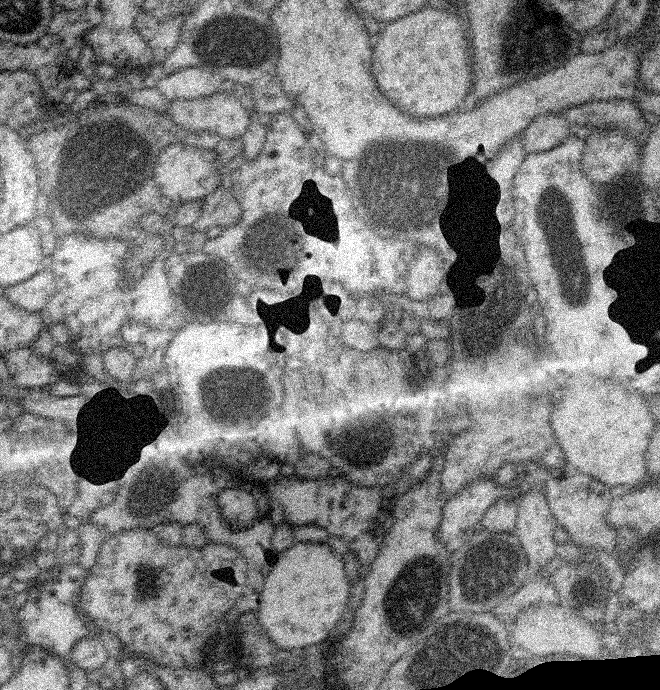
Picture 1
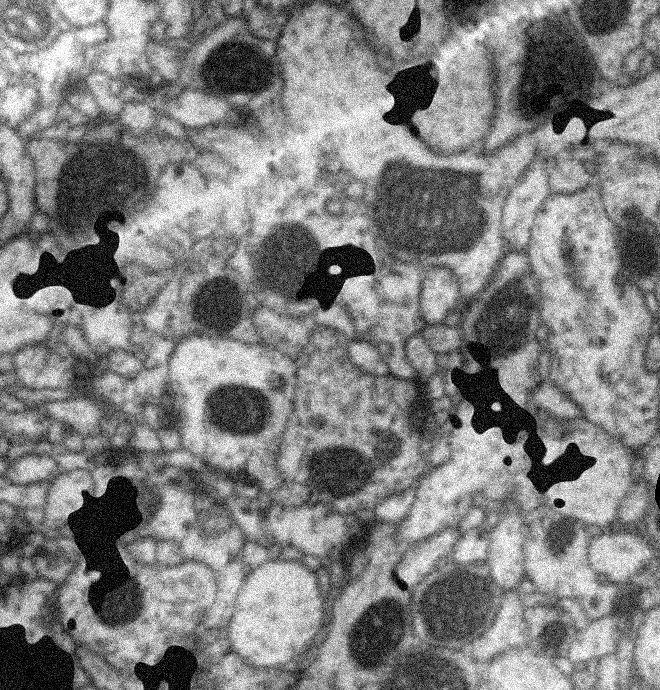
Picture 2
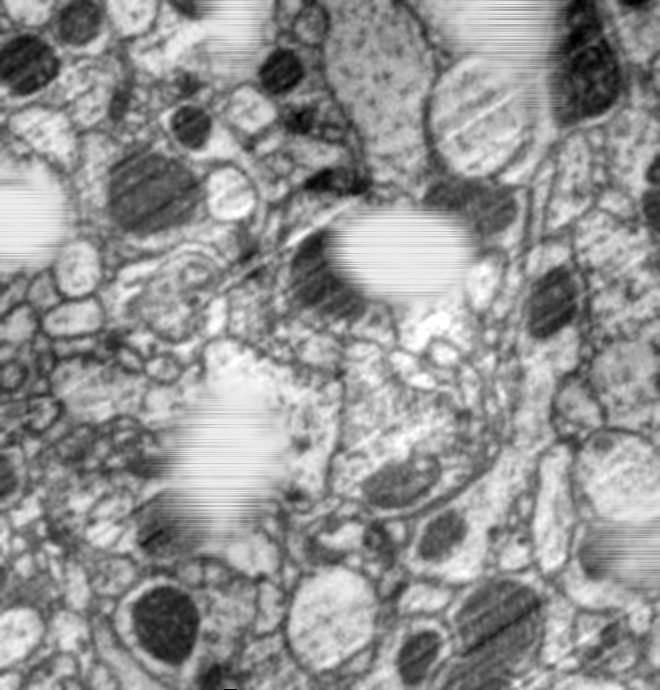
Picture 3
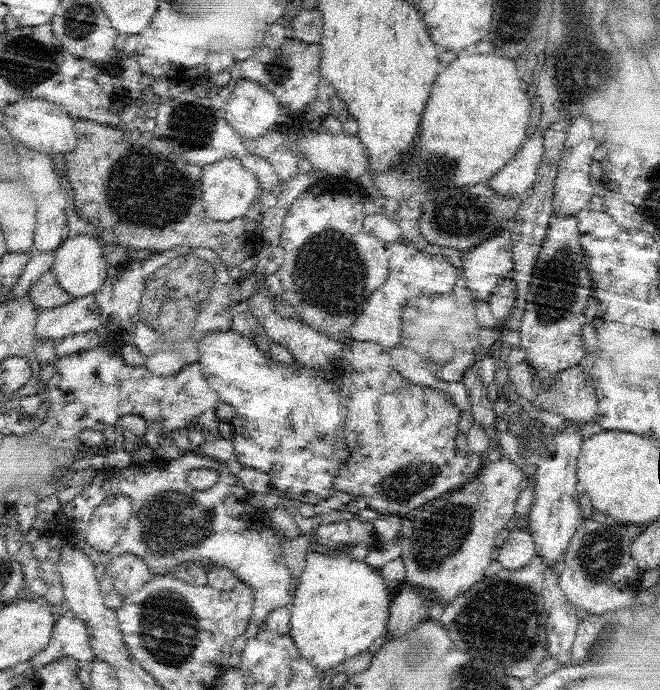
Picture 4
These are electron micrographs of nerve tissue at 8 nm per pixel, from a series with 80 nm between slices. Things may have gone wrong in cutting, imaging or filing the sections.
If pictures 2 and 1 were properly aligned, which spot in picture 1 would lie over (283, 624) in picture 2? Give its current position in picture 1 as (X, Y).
(316, 599)

